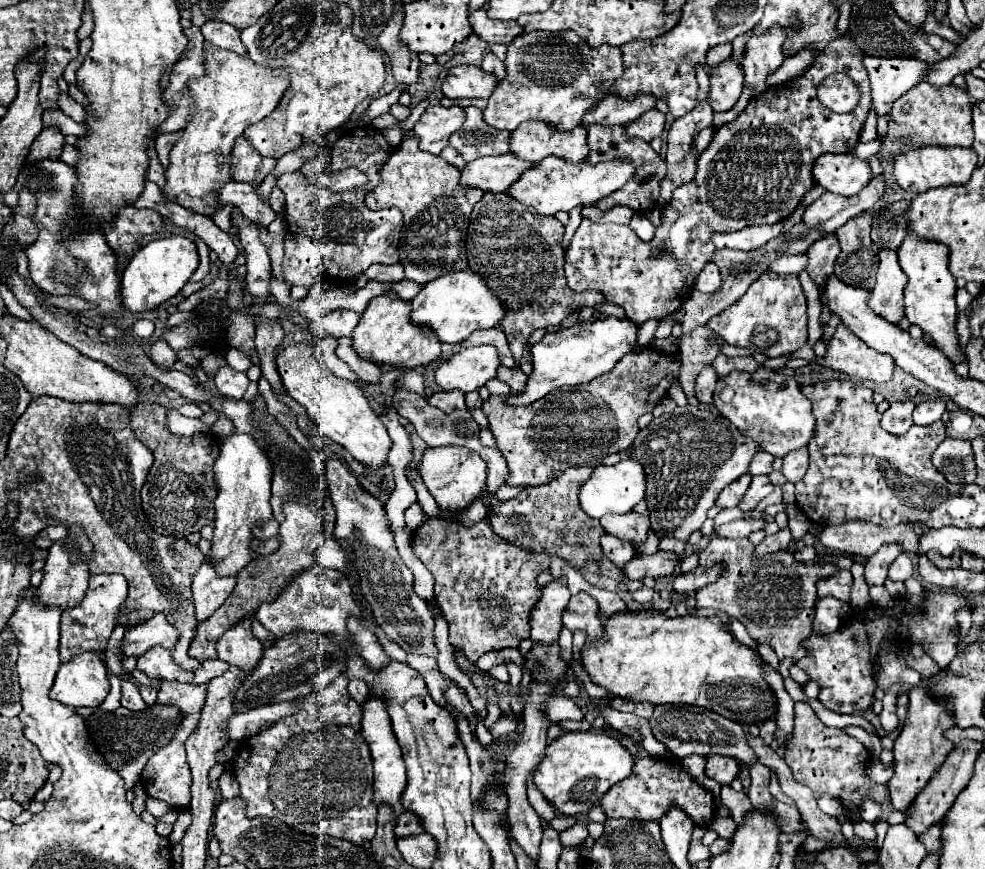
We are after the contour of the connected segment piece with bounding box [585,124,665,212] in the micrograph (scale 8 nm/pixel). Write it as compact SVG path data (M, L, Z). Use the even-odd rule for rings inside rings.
M597 124L587 128L587 142L589 142L589 154L585 162L597 164L613 158L627 158L633 160L635 166L635 176L631 182L627 182L621 190L617 190L609 198L601 198L601 202L595 202L593 206L597 206L599 210L609 210L611 206L629 206L631 210L647 212L657 204L661 180L665 178L665 160L649 144L641 142L639 138L627 138L623 126L597 126Z

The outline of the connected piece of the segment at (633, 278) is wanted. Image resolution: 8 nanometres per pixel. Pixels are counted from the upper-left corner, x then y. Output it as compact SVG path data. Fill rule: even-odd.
M841 36L833 40L817 58L815 62L795 80L771 86L761 96L753 98L747 108L729 124L723 124L715 130L713 142L701 154L697 164L697 176L693 182L679 186L673 192L671 202L663 210L663 222L657 228L651 242L641 242L629 226L619 224L597 224L583 218L579 230L575 232L567 256L565 256L565 274L567 284L575 292L583 290L599 290L605 298L613 304L625 308L627 316L639 326L645 320L661 320L673 312L677 312L683 302L689 298L697 274L703 270L707 262L713 260L715 244L711 236L715 232L737 232L749 224L775 224L793 214L793 210L803 200L805 192L809 192L813 184L813 162L825 152L851 152L859 142L859 132L867 120L871 108L871 94L869 94L869 78L867 70L863 68L861 50L857 44ZM839 60L839 68L833 68L833 62ZM831 72L849 72L857 88L861 90L859 104L849 114L835 114L827 106L823 106L817 98L817 84Z

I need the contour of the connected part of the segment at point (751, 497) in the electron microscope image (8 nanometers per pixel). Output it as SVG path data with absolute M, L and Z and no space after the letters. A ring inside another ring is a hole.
M753 476L753 482L751 482L749 490L745 492L745 496L741 498L739 508L741 508L743 512L749 512L749 510L753 510L765 496L769 496L771 492L773 492L773 486L771 486L771 482L769 482L767 476Z

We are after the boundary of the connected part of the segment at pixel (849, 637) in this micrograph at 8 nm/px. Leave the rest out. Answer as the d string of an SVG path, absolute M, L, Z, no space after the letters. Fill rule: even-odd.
M925 592L925 604L915 610L903 610L903 606L895 606L893 610L865 610L855 612L851 616L851 624L841 626L829 636L817 636L811 634L805 640L805 646L811 648L811 656L805 656L799 660L799 668L803 668L811 680L817 680L821 684L819 702L839 714L859 714L869 708L873 700L875 690L875 660L879 654L879 648L885 640L897 640L899 632L901 638L911 638L915 644L923 644L925 652L941 666L947 668L947 664L957 654L957 634L953 628L959 624L955 618L955 612L961 606L969 606L967 600L959 594L949 592Z

